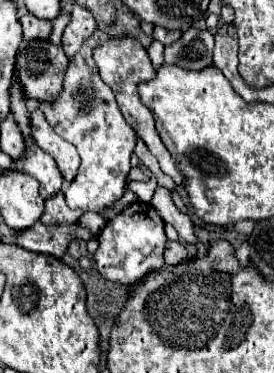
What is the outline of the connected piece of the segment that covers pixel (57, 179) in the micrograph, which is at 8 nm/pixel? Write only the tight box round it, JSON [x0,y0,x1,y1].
[16,145,64,201]

